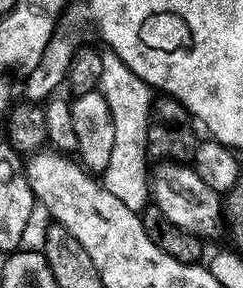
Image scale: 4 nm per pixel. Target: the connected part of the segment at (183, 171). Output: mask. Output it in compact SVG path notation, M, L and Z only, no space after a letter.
M162 160L152 170L150 192L153 205L158 207L176 228L184 228L184 232L192 232L198 238L209 240L224 230L224 198L219 191L208 188L200 176L196 176L193 165L181 162Z

